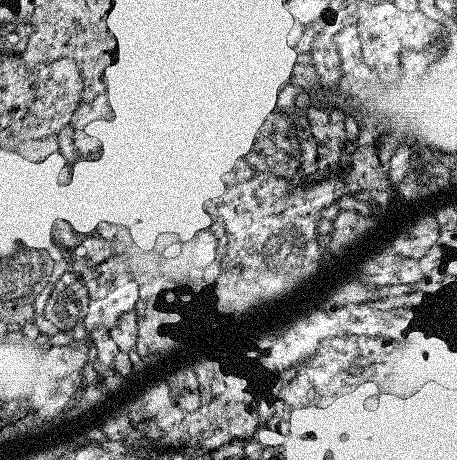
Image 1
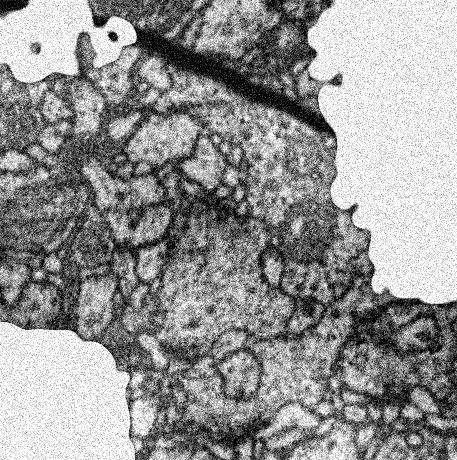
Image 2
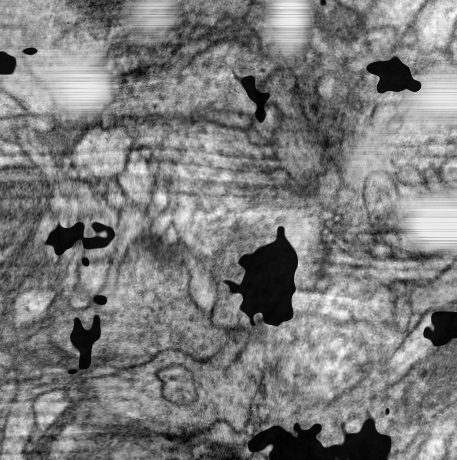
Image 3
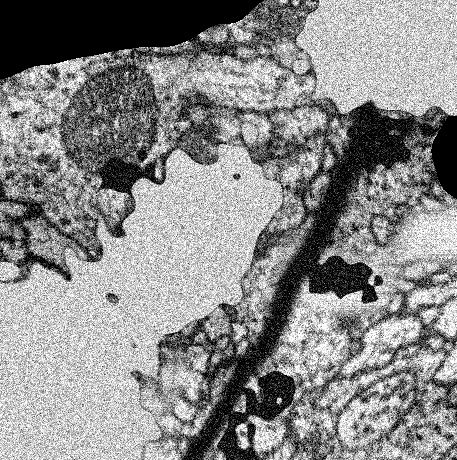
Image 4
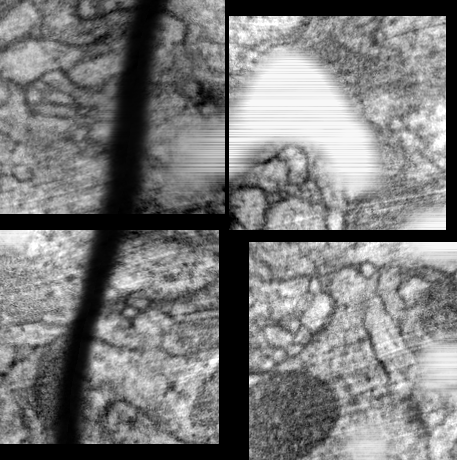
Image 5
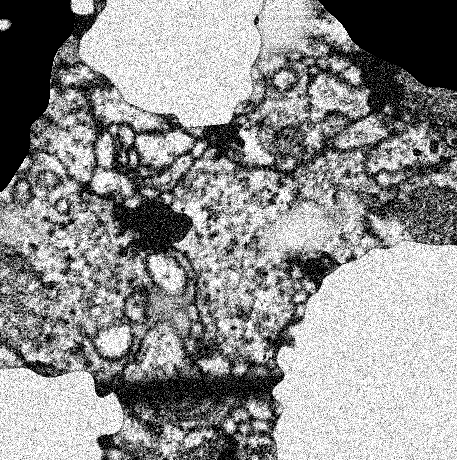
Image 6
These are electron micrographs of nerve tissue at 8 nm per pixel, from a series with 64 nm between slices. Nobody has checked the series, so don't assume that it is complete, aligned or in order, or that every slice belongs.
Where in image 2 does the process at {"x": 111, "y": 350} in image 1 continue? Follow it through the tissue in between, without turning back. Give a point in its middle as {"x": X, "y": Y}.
{"x": 125, "y": 264}

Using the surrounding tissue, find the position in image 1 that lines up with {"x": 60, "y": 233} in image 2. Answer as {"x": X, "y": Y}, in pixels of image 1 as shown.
{"x": 37, "y": 294}

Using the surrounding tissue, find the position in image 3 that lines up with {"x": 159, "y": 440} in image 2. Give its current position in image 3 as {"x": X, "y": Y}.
{"x": 67, "y": 430}

